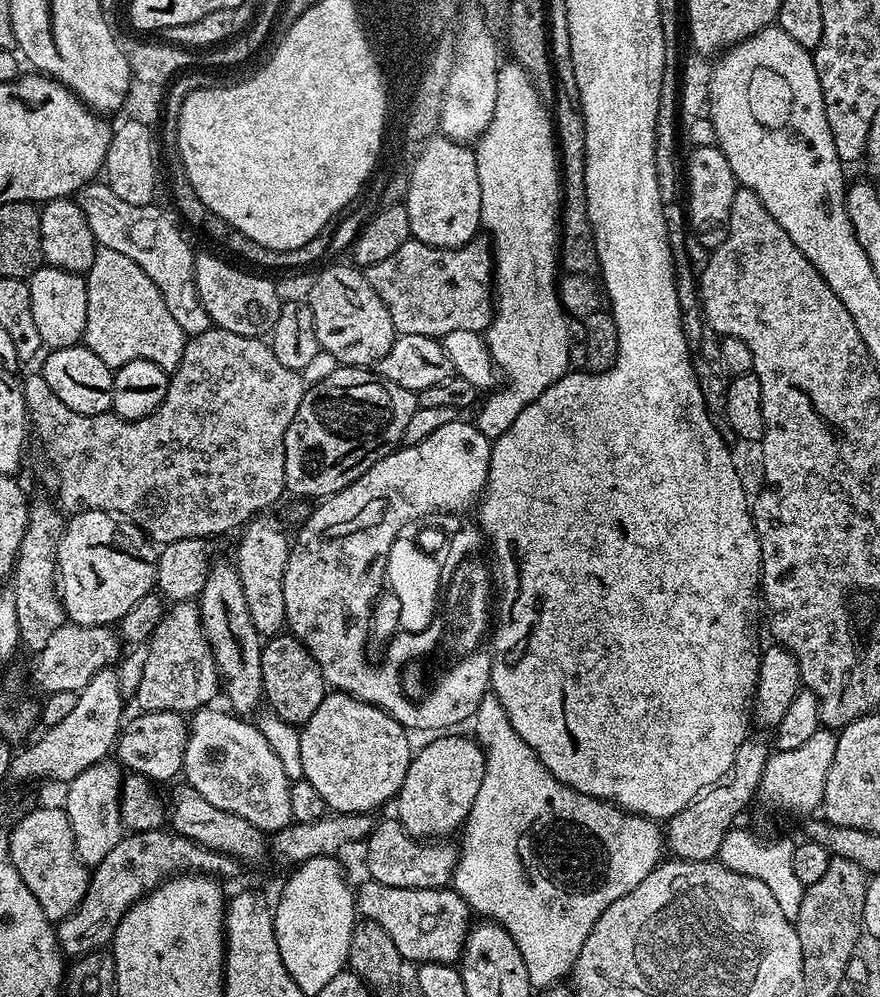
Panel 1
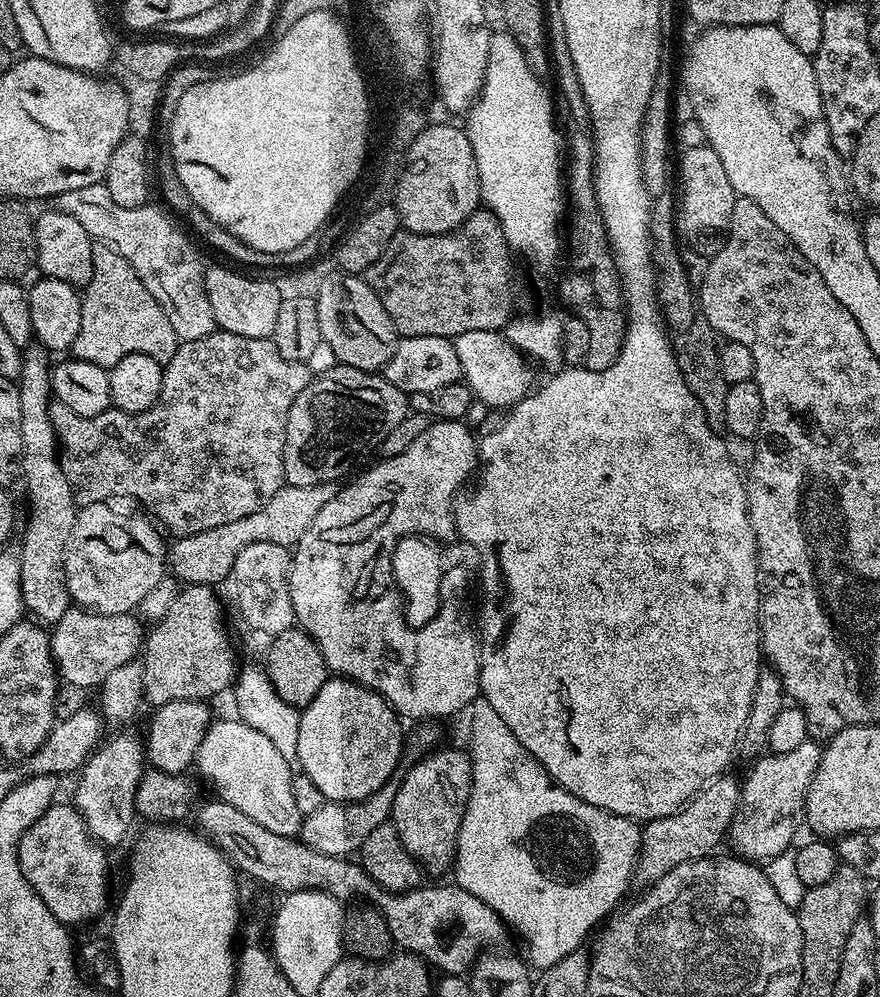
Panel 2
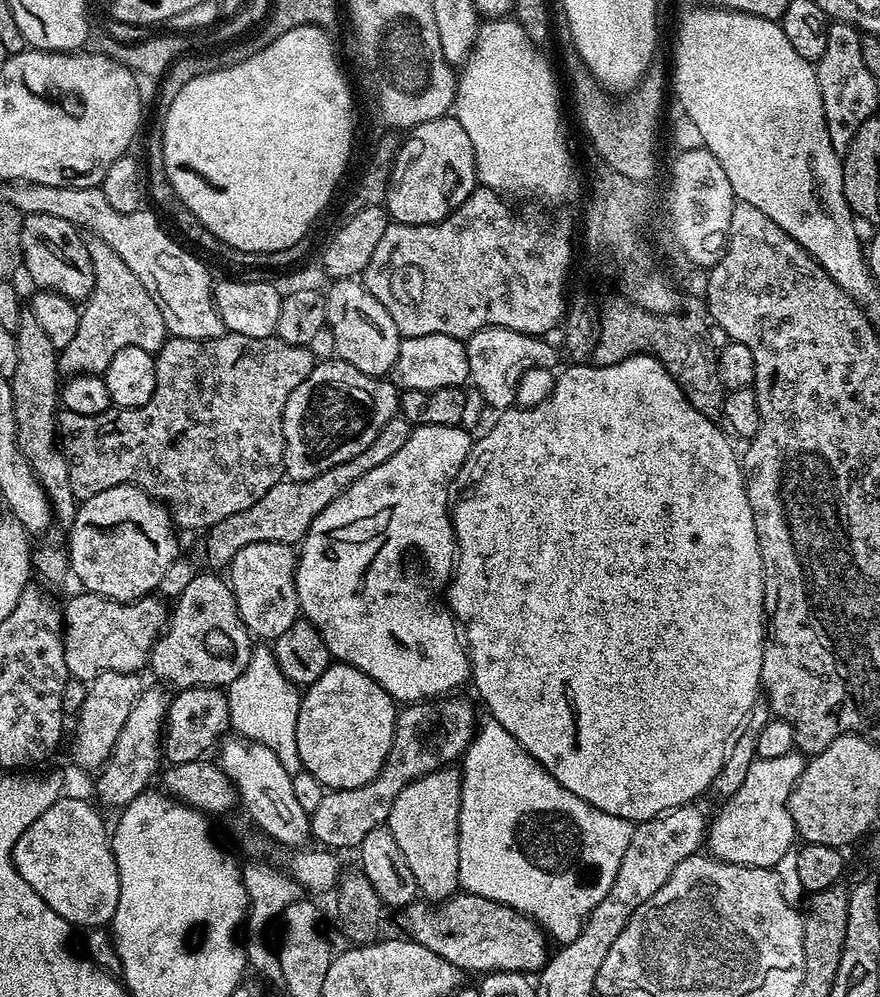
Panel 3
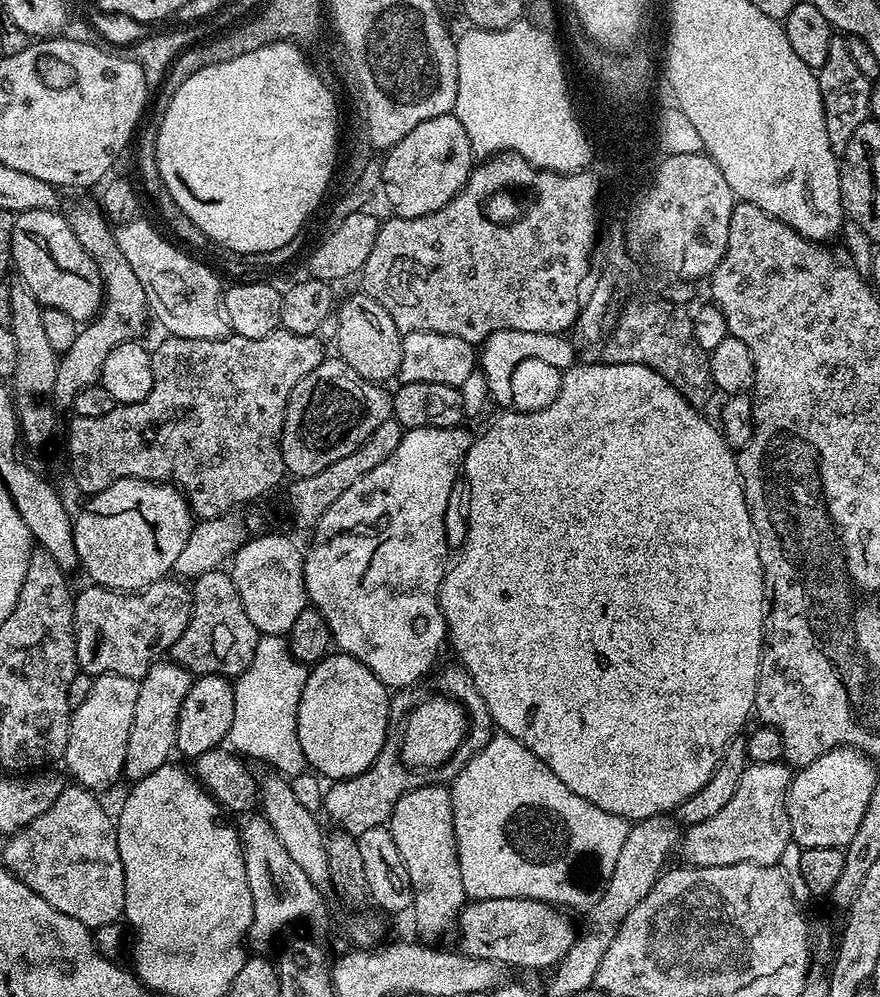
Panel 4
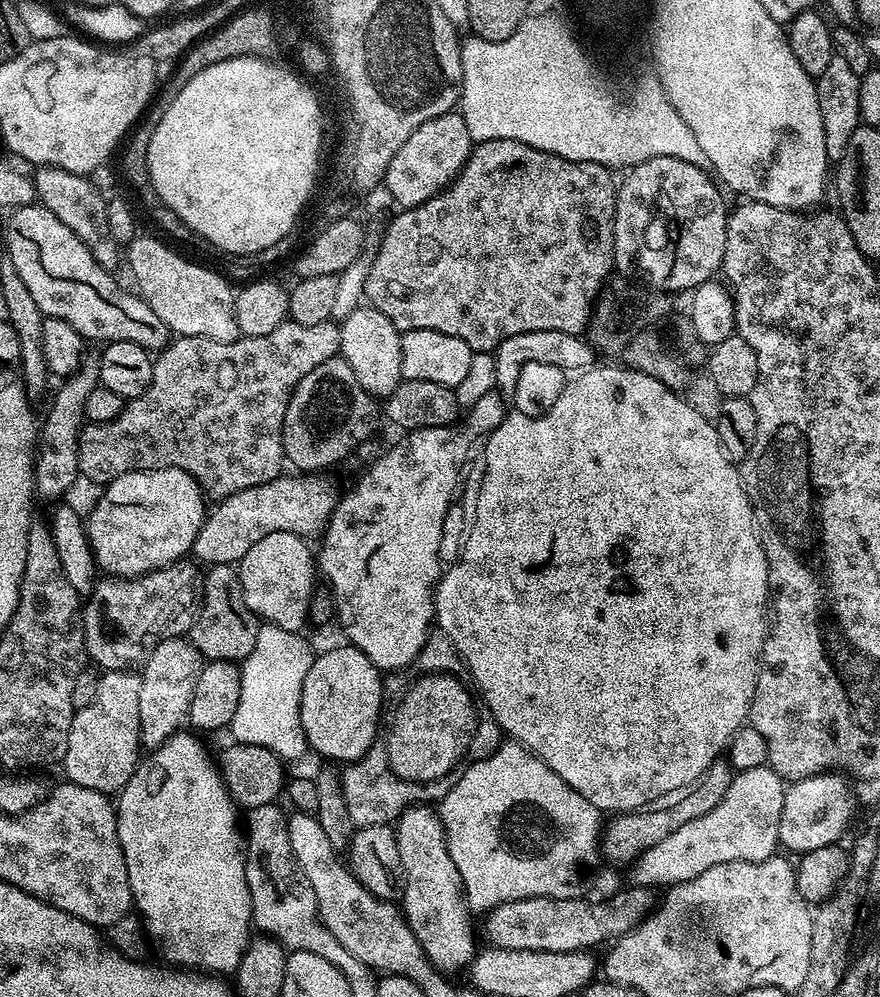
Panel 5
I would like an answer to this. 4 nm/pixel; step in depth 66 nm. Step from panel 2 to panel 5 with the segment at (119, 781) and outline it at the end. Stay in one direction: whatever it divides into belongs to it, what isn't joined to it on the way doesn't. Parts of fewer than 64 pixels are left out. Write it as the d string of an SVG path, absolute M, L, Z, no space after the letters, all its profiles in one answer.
M188 638L164 640L148 655L139 673L140 689L138 690L140 743L145 749L161 748L175 732L185 727L190 698L194 694L194 682L201 667L200 652Z

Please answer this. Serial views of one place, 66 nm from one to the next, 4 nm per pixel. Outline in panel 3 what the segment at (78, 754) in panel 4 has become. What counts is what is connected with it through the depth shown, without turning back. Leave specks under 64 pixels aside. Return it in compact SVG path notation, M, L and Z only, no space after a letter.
M103 672L88 684L86 702L82 702L82 710L75 717L76 737L72 740L72 756L78 767L104 767L114 742L118 742L118 734L122 734L122 726L126 726L126 718L130 718L130 710L134 710L136 699L144 693L146 684L140 678L135 672Z

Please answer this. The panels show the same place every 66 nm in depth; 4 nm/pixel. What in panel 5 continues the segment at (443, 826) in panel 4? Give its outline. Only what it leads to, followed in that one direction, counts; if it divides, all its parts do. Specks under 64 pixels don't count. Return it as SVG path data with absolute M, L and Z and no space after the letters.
M432 806L407 808L396 821L394 831L398 842L398 854L402 858L402 870L404 871L402 911L408 920L414 938L418 938L425 958L428 959L433 968L441 973L449 974L448 972L454 971L455 968L467 969L478 951L476 936L472 933L473 913L468 907L468 895L464 892L462 874L458 874L458 866L454 866L454 858L450 858L448 853L448 843L446 842L444 827L440 821L439 811Z

